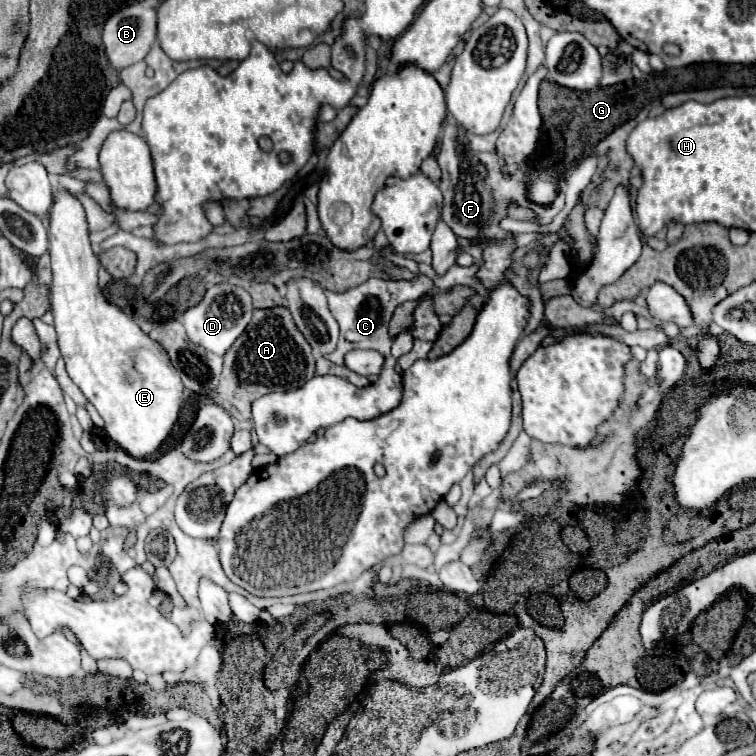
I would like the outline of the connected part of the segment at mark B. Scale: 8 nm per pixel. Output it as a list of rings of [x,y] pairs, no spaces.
[[[132,4],[132,6],[118,10],[116,14],[112,14],[106,20],[104,32],[102,32],[106,58],[114,70],[124,70],[136,62],[140,62],[148,54],[154,40],[156,40],[156,12],[154,12],[154,8],[142,6],[142,4]]]

